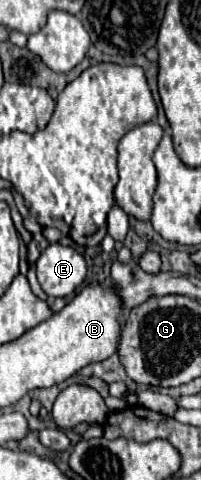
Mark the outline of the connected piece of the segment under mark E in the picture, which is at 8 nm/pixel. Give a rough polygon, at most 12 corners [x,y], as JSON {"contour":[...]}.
{"contour":[[50,244],[36,262],[48,298],[72,294],[86,278],[86,260]]}

